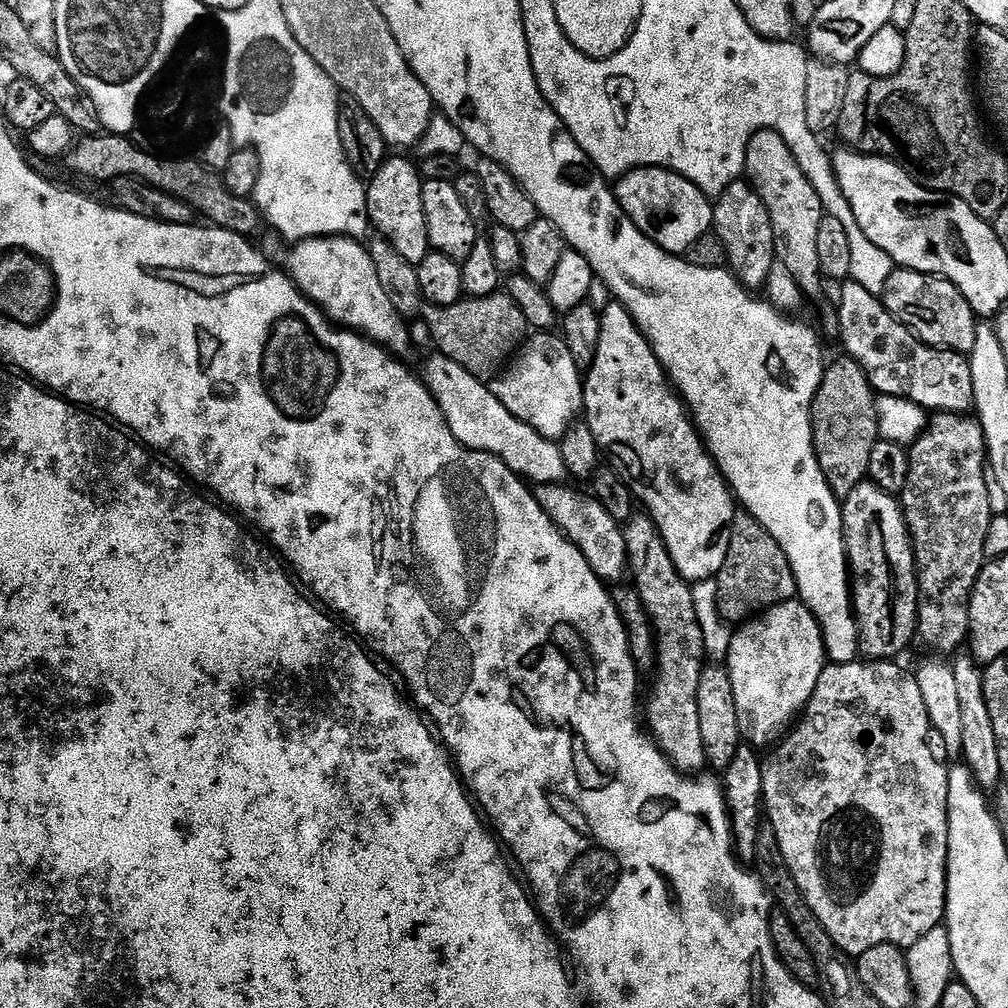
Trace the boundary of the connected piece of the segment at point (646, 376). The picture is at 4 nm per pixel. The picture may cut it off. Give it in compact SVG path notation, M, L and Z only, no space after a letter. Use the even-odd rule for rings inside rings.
M619 302L606 306L606 310L600 313L598 354L583 381L582 416L594 434L594 442L598 442L600 455L607 467L619 474L639 503L640 500L644 503L643 511L656 524L656 531L678 574L689 582L711 581L722 570L722 562L726 562L730 526L736 517L738 504L732 489L724 481L720 467L712 461L704 439L696 431L683 399L674 391L667 372L648 344L648 339L640 333L639 326L632 321L632 315Z

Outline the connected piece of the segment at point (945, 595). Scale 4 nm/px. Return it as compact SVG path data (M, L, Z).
M938 412L927 421L927 427L911 444L908 452L909 474L903 492L898 496L904 510L906 536L912 539L911 555L916 558L916 577L920 583L920 597L916 611L916 632L936 654L955 653L956 647L968 638L968 600L974 582L985 566L984 546L986 530L994 513L990 510L990 494L986 494L986 449L980 421L959 412Z

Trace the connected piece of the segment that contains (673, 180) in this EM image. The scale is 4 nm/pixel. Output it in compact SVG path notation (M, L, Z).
M635 168L615 181L614 191L622 210L659 248L674 256L684 256L698 238L713 231L713 201L684 176L669 168Z

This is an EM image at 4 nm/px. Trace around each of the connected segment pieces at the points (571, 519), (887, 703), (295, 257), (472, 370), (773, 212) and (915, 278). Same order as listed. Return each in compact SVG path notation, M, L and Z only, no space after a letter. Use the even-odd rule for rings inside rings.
M567 483L541 484L535 489L536 501L542 506L542 510L547 514L560 533L564 535L572 544L582 550L586 562L590 562L590 570L598 579L611 582L620 582L630 568L628 559L628 537L621 521L615 520L591 495L582 496L578 492L567 488Z
M853 662L853 663L850 663L850 664L833 664L833 663L829 663L829 664L828 664L828 665L827 665L827 666L825 666L825 668L824 668L824 669L823 669L823 670L822 670L822 674L821 674L821 675L820 675L820 677L819 677L819 678L818 678L818 686L817 686L817 687L816 687L816 689L815 689L815 690L814 690L814 694L813 694L813 695L812 695L812 697L811 697L811 698L810 698L810 702L809 702L809 703L808 703L808 706L807 706L807 708L805 708L805 709L804 709L804 711L803 711L803 713L802 713L802 715L801 715L801 716L800 716L800 717L799 717L799 720L798 720L798 723L797 723L797 724L796 724L796 725L795 725L795 727L793 727L793 728L792 728L792 729L791 729L791 731L789 731L789 732L788 732L788 733L787 733L787 735L785 735L785 736L784 736L784 737L783 737L783 739L781 739L781 740L780 740L780 741L779 741L779 743L777 743L777 744L776 744L776 745L775 745L775 747L773 747L773 748L772 748L772 749L771 749L771 751L769 751L769 752L768 752L768 753L767 753L767 755L768 755L768 754L769 754L769 756L768 756L768 757L767 757L767 756L766 756L766 755L765 755L765 756L764 756L764 757L763 757L763 760L762 760L762 763L763 763L763 766L764 766L764 769L763 769L763 770L762 770L762 786L763 786L763 787L764 787L764 808L765 808L765 809L766 809L766 820L767 820L767 823L769 823L769 824L772 824L772 825L773 825L773 826L774 826L774 834L775 834L775 835L776 835L776 837L777 837L777 838L778 838L778 846L779 846L779 847L780 847L780 849L781 849L781 850L782 850L782 858L786 858L786 866L790 866L790 874L794 874L794 882L798 882L798 890L802 890L802 898L806 898L806 906L810 906L810 910L814 910L814 914L815 914L815 916L816 916L816 917L817 917L817 918L818 918L818 922L822 922L822 927L823 927L823 928L825 928L825 930L826 930L826 934L830 934L830 938L834 938L834 942L835 942L835 943L836 943L836 945L838 945L838 947L840 947L840 949L842 949L842 951L844 951L844 953L845 953L845 954L847 954L847 956L851 956L851 957L853 957L853 958L858 958L858 957L859 957L859 956L861 956L861 955L862 955L862 954L866 954L866 950L874 950L874 946L882 946L882 945L883 945L883 944L895 944L895 945L896 945L896 947L897 947L897 948L899 948L899 949L901 949L901 950L907 950L907 949L909 949L909 948L911 948L911 946L912 946L912 944L913 944L913 943L914 943L914 942L918 942L918 941L919 941L919 940L920 940L920 939L921 939L921 938L923 938L923 937L924 937L924 936L925 936L925 935L926 935L926 934L930 934L930 930L934 930L934 929L935 929L935 928L939 928L939 927L941 927L941 925L943 925L943 924L944 924L944 923L945 923L945 920L946 920L946 917L945 917L945 914L944 914L944 907L945 907L945 906L946 906L946 898L947 898L947 897L948 897L948 770L949 770L949 765L948 765L948 764L947 764L947 763L945 763L945 764L943 764L943 762L942 762L942 761L940 761L940 756L941 756L941 753L940 753L940 752L939 752L939 751L938 751L938 748L937 748L937 752L938 752L938 753L936 753L936 748L935 748L935 746L934 746L934 745L932 745L932 740L933 740L933 736L934 736L934 733L933 733L933 731L932 731L932 729L931 729L931 727L930 727L930 725L929 725L929 722L928 722L928 716L927 716L927 712L926 712L926 706L924 706L924 705L923 705L923 702L922 702L922 695L921 695L921 691L920 691L920 690L919 690L919 688L918 688L918 682L917 682L917 681L916 681L916 679L914 679L914 678L913 678L913 677L912 677L912 676L911 676L911 675L909 675L909 673L908 673L908 676L907 676L907 674L906 674L906 673L904 673L904 672L903 672L903 670L902 670L902 669L900 669L900 668L892 668L892 669L888 669L888 666L873 666L873 665L872 665L872 664L871 664L871 663L868 663L868 664L869 664L869 665L868 665L868 664L860 664L860 663L861 663L861 662Z
M319 236L313 240L302 240L291 245L292 248L288 252L288 257L285 258L284 264L282 263L283 271L287 272L291 280L296 284L296 287L299 288L300 293L302 293L305 298L311 300L325 316L328 317L329 321L333 325L339 326L341 328L346 328L354 332L363 334L367 339L373 340L375 344L379 344L388 349L389 352L393 354L401 354L408 348L408 328L406 325L405 317L400 316L394 310L394 306L390 302L390 298L386 298L386 290L382 290L382 282L378 282L378 274L374 271L374 264L370 258L367 247L359 239L349 238L347 236Z
M506 294L469 296L454 306L428 304L422 312L423 320L436 343L435 351L448 360L458 362L462 370L485 382L500 375L530 332L522 310L518 310Z
M763 128L758 134L754 134L754 138L750 138L744 170L770 214L770 226L774 226L774 232L778 232L778 238L774 238L774 242L778 242L777 261L786 266L786 270L790 270L790 275L794 277L794 282L798 282L805 297L818 295L820 284L822 285L818 266L818 222L822 222L826 213L818 194L814 194L814 186L806 178L806 174L802 174L802 166L798 166L790 146L786 146L777 132L768 128ZM808 230L812 232L812 238L786 238Z
M896 266L886 282L882 299L886 310L894 314L897 322L905 324L923 344L961 354L970 354L974 350L978 323L976 311L949 280Z

